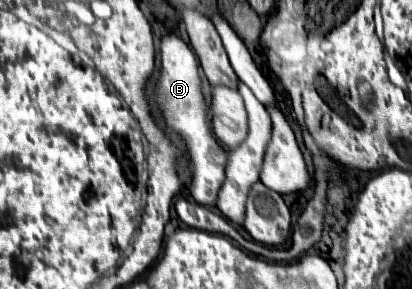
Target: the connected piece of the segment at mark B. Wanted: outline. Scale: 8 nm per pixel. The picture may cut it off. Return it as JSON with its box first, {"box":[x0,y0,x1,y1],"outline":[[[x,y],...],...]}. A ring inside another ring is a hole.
{"box":[157,34,227,206],"outline":[[[165,34],[161,40],[161,76],[157,86],[157,104],[163,110],[167,124],[183,136],[189,148],[189,156],[195,168],[195,176],[191,182],[191,196],[201,206],[215,206],[217,194],[225,180],[225,166],[227,166],[227,150],[215,140],[211,126],[209,126],[209,110],[201,92],[201,78],[199,78],[199,64],[191,48],[177,38],[175,34]]]}

